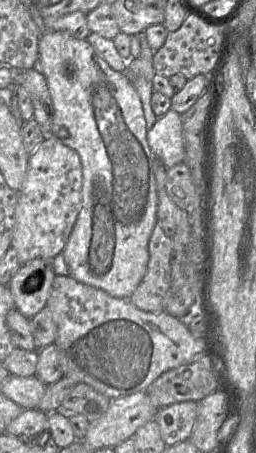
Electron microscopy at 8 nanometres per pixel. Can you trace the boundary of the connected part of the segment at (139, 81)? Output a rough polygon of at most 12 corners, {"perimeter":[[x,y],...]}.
{"perimeter":[[144,31],[138,34],[142,48],[128,60],[127,75],[140,96],[146,127],[158,119],[151,107],[155,75]]}

